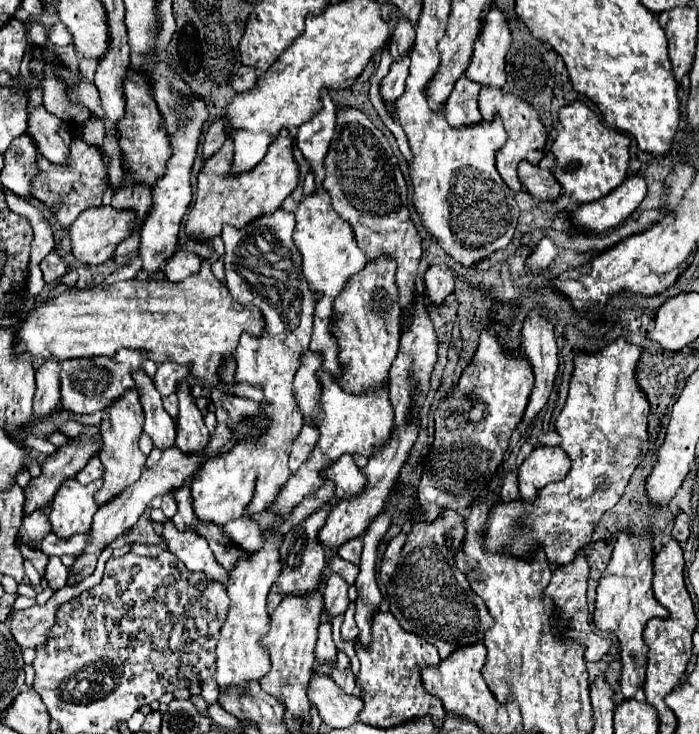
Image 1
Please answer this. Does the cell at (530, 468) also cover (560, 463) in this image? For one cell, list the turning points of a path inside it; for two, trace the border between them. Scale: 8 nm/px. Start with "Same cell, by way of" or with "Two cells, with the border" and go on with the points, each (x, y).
Same cell, by way of (532, 473)

